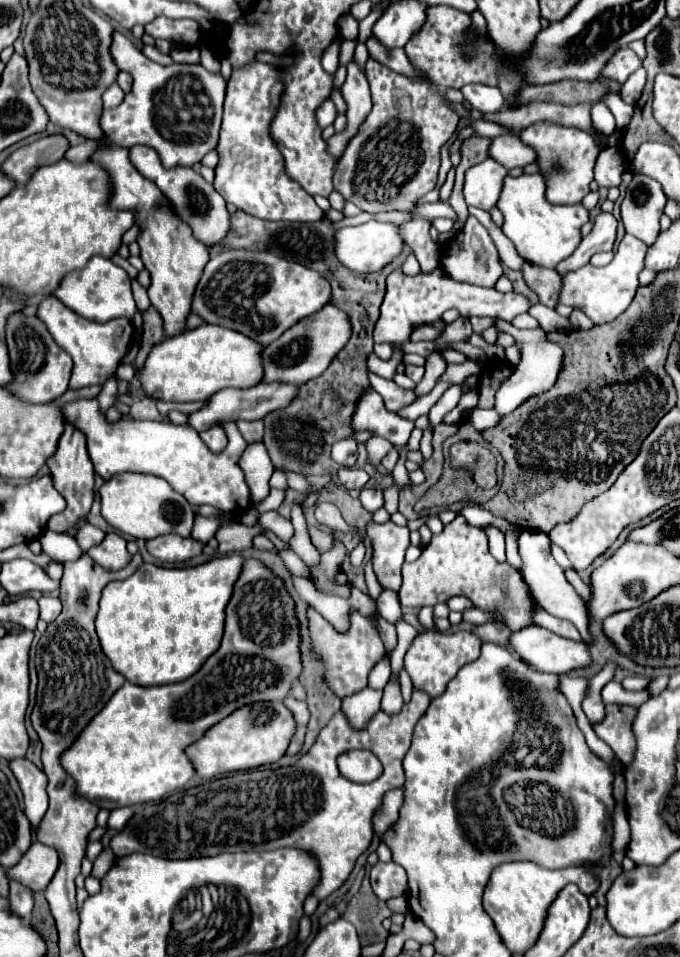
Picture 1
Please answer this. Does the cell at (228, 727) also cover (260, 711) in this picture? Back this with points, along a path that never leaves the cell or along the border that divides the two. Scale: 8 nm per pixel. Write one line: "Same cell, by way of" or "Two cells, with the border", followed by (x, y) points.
Same cell, by way of (249, 719)

